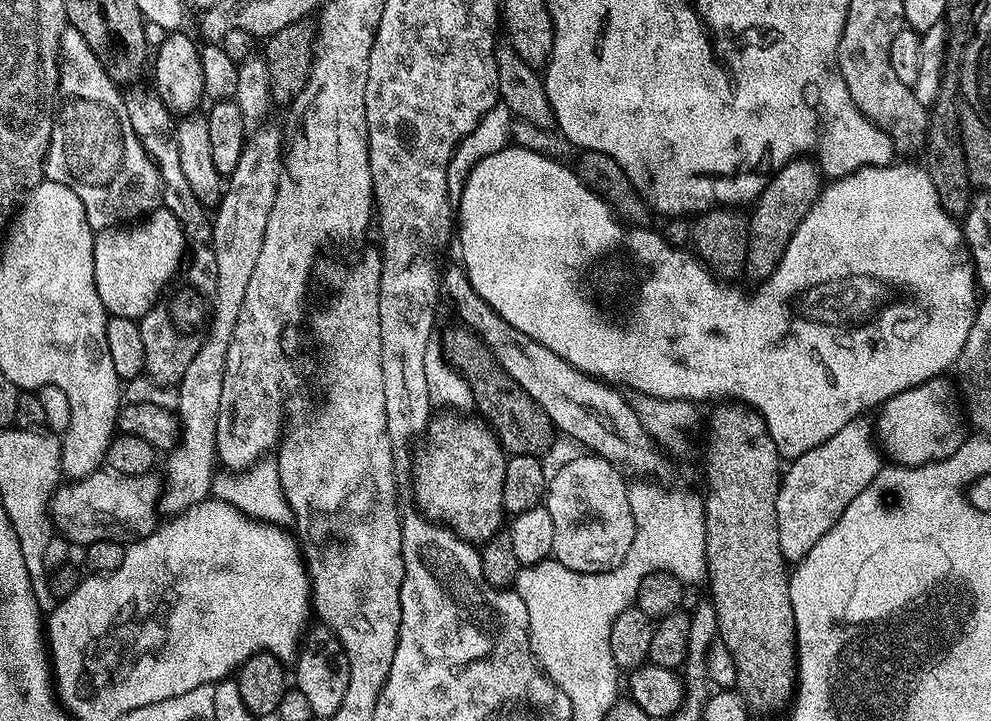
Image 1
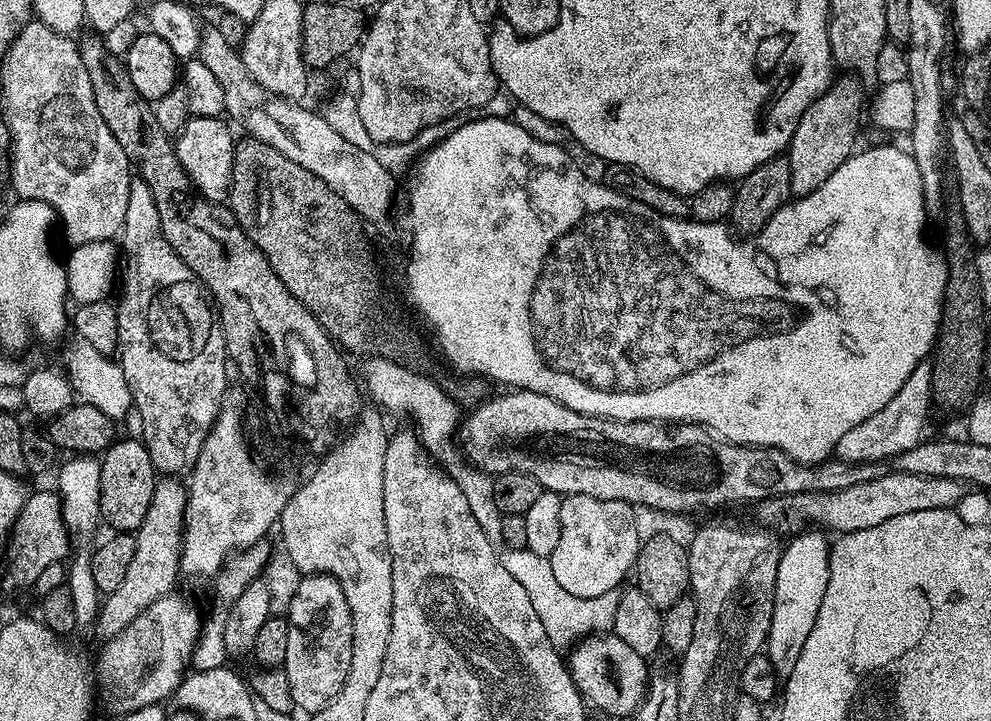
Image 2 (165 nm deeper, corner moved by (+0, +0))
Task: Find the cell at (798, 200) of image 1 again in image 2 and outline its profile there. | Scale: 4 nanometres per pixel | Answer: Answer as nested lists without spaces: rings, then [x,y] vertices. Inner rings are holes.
[[[847,74],[837,75],[832,86],[819,96],[816,101],[802,114],[798,126],[794,130],[792,140],[786,149],[790,162],[791,195],[799,198],[818,190],[842,162],[852,157],[857,147],[856,135],[860,132],[860,119],[866,116],[866,100],[864,104],[865,85],[859,76]]]

